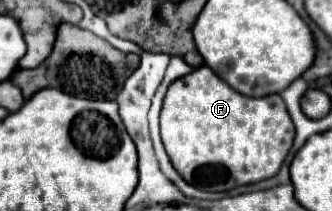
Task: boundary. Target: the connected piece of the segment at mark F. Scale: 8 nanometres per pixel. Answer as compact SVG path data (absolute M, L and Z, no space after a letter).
M199 65L199 67L195 67L189 75L185 75L185 77L181 77L181 79L177 79L175 83L171 83L169 89L167 89L165 101L163 101L163 109L161 109L161 139L163 139L165 151L167 151L167 155L169 155L171 163L173 163L173 167L175 167L175 171L177 171L189 185L193 185L193 187L197 187L197 189L203 189L203 191L229 191L229 189L233 189L233 183L235 183L235 185L249 185L249 183L257 183L257 181L263 181L263 179L273 177L273 175L279 171L281 163L285 161L285 157L287 157L287 153L289 153L289 149L291 149L291 145L293 145L293 137L295 137L293 121L291 121L291 117L289 117L289 113L287 113L287 109L285 109L285 105L283 105L283 99L281 99L279 95L267 95L267 97L259 97L259 99L241 95L241 93L237 93L235 89L231 89L225 81L221 81L207 65Z

